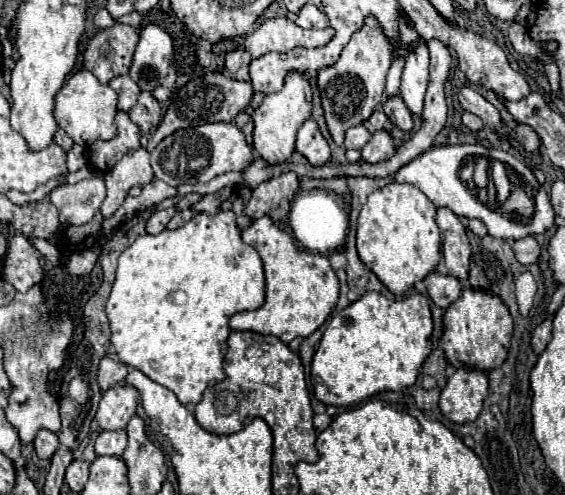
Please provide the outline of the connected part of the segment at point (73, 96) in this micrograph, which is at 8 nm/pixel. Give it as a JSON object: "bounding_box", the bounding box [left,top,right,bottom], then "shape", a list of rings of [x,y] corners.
{"bounding_box":[55,70,117,146],"shape":[[[89,70],[73,74],[55,98],[55,120],[79,146],[91,146],[97,140],[111,140],[117,134],[113,118],[117,114],[117,94],[111,86],[101,84]]]}

